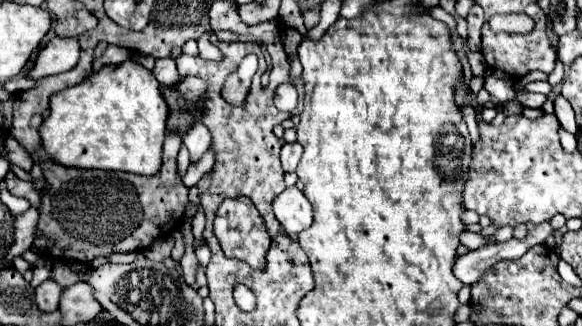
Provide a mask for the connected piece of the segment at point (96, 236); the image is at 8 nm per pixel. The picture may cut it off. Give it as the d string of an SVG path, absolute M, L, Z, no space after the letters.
M168 133L162 151L162 169L152 177L68 169L52 161L42 165L50 183L48 195L42 199L40 221L34 247L58 261L90 263L100 255L134 253L150 247L152 241L170 235L182 223L188 189L176 175L176 155L182 145L180 133Z

